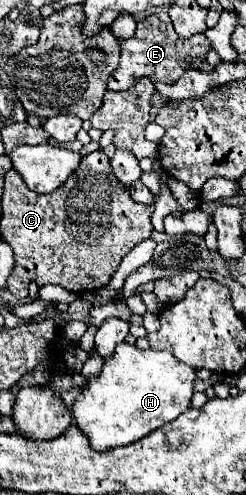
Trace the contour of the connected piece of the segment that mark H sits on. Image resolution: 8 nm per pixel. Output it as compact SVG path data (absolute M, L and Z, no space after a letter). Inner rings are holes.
M127 342L115 348L115 354L103 362L97 378L87 380L87 390L73 404L75 424L89 436L95 450L109 450L135 442L165 422L175 420L189 408L197 372L173 358L173 354L153 348L139 350Z

